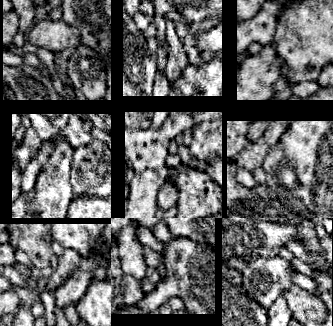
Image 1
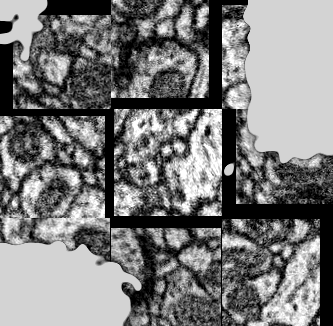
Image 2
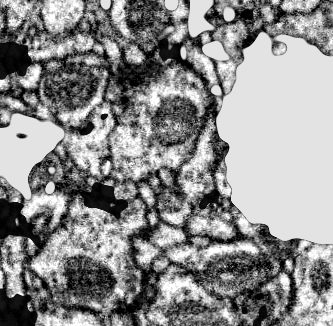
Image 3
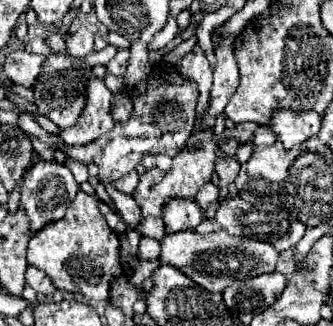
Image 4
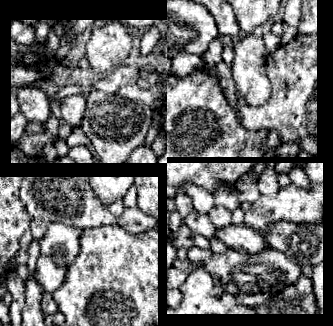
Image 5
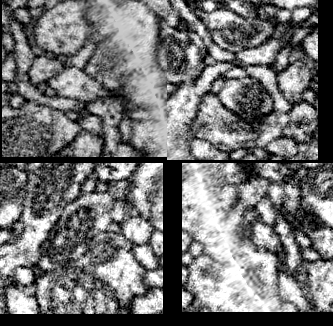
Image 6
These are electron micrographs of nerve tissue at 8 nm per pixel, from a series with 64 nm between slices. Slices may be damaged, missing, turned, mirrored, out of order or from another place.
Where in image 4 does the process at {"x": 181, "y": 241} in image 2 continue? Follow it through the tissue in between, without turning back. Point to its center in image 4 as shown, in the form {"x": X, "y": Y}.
{"x": 153, "y": 227}

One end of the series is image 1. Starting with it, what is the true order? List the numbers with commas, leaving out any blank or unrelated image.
1, 6, 4, 2, 3, 5

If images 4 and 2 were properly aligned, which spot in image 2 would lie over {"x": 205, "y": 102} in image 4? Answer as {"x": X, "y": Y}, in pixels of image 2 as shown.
{"x": 203, "y": 76}

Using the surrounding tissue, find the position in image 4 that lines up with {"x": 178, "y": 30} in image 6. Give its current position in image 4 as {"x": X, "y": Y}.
{"x": 25, "y": 190}

